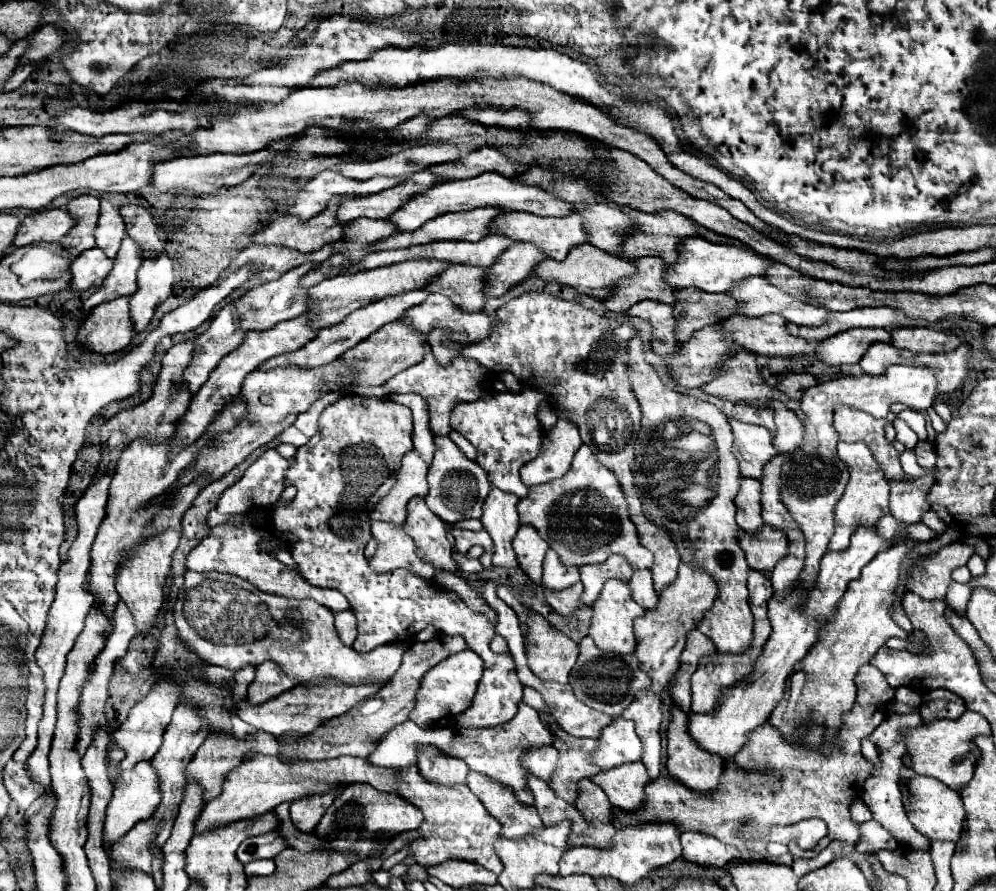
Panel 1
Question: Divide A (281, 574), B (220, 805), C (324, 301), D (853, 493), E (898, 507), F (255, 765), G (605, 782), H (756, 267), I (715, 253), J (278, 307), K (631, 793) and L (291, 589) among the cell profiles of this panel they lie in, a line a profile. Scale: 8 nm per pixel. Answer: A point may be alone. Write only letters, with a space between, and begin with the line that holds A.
A L
B F
C
D
E
G K
H I
J

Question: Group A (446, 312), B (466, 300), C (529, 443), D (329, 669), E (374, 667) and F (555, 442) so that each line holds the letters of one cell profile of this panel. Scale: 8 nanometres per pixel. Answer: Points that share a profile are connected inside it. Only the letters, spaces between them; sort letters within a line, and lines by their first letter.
A
B
C
D E
F

